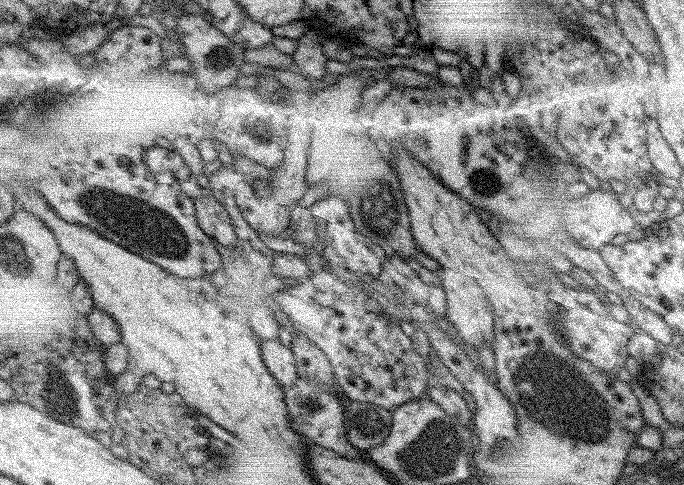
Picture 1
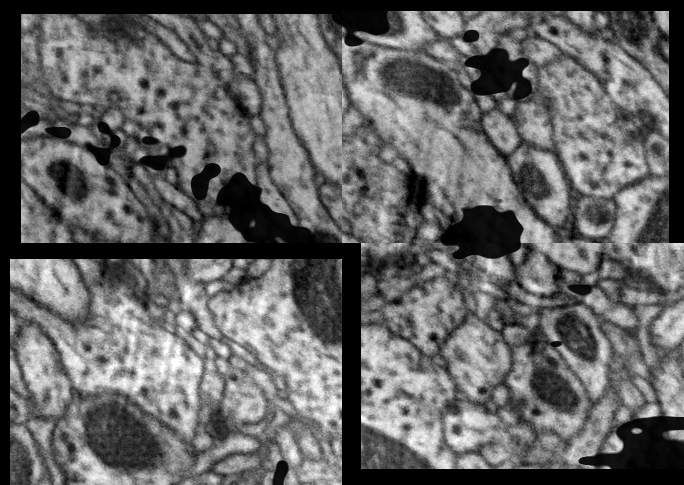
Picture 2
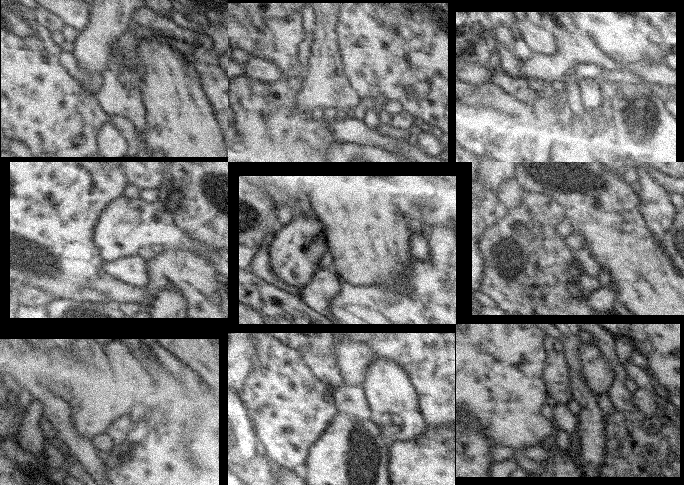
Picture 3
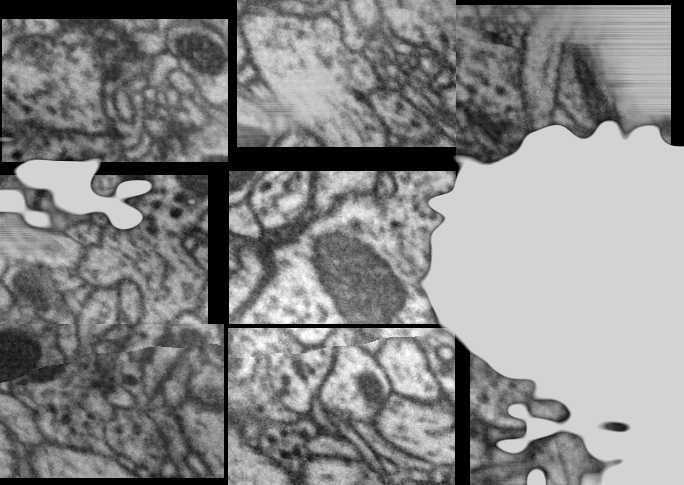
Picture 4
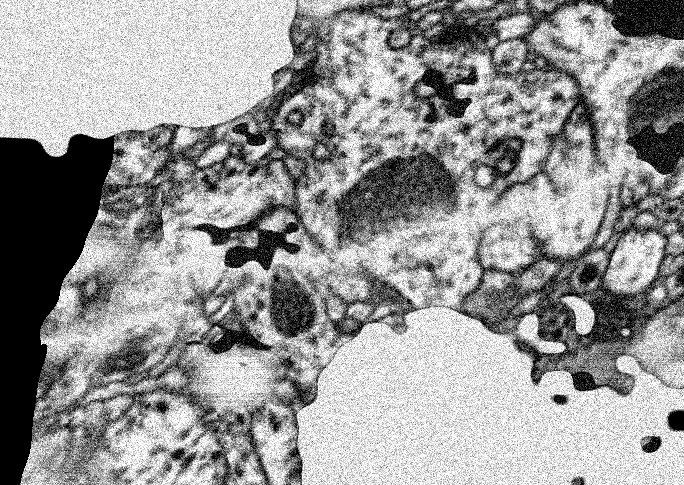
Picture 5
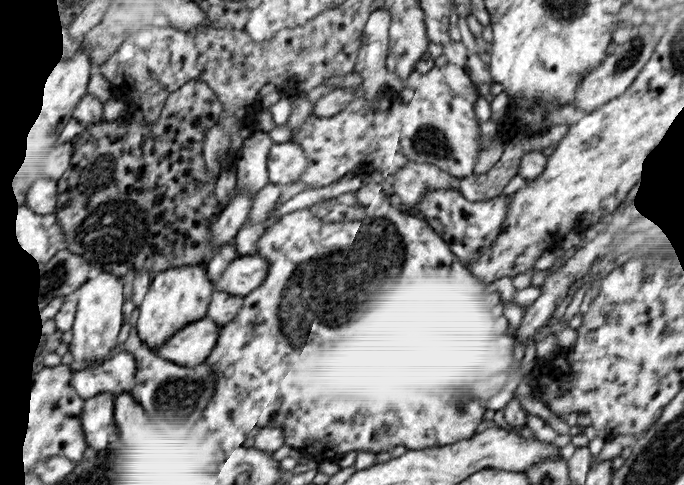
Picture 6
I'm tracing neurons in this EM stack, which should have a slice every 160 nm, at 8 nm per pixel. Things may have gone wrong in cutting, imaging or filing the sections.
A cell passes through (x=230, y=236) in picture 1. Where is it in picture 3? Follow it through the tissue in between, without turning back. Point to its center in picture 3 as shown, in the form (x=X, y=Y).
(x=135, y=270)

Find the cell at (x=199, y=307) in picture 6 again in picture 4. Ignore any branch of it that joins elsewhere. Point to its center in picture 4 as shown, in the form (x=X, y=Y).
(x=428, y=431)

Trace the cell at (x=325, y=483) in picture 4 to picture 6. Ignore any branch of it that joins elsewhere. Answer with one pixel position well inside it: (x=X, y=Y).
(x=99, y=317)

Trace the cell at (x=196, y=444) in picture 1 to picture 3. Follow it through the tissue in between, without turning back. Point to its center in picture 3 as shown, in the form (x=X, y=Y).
(x=532, y=274)

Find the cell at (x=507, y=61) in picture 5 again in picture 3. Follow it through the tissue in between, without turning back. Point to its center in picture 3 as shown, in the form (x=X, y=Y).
(x=557, y=375)

